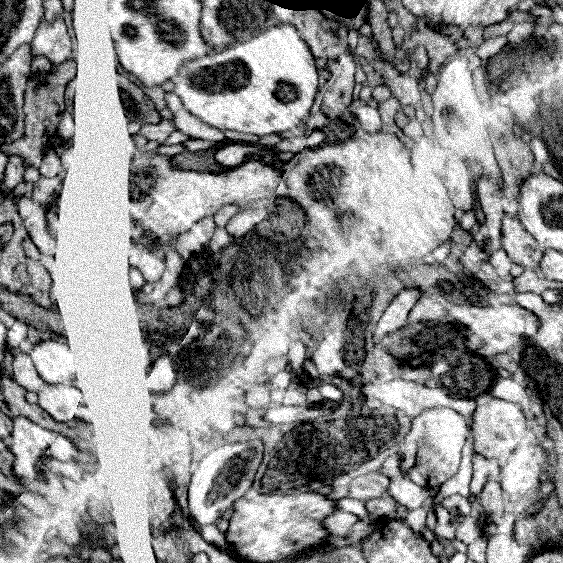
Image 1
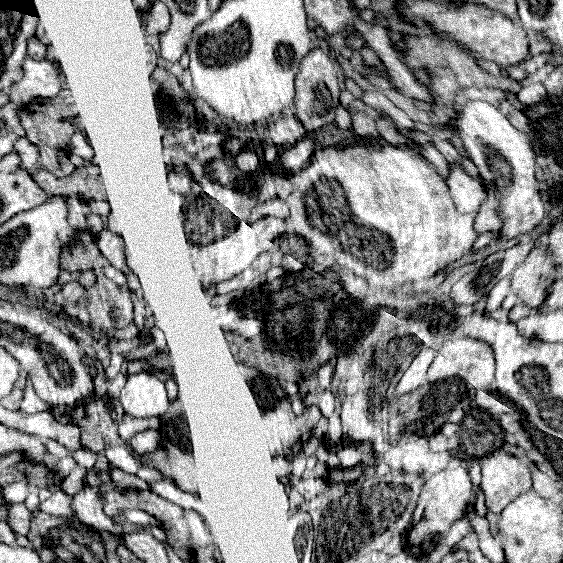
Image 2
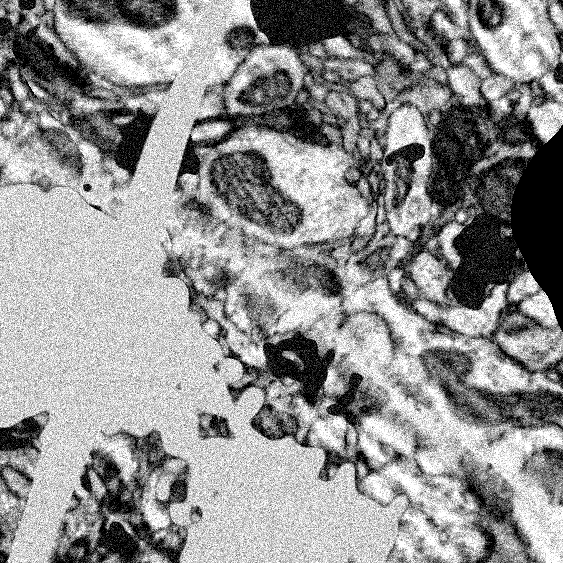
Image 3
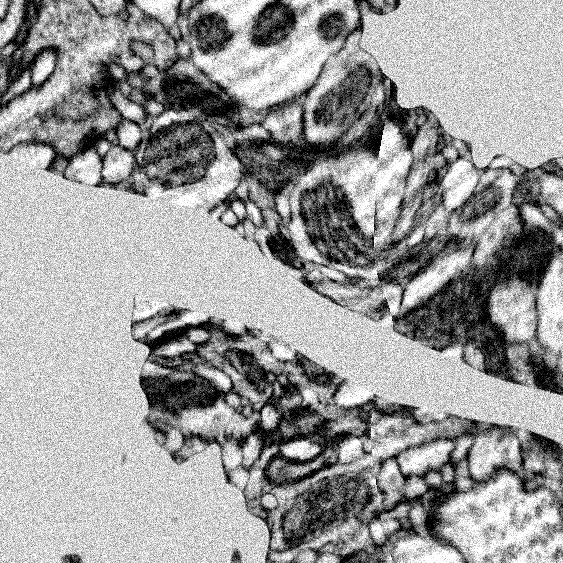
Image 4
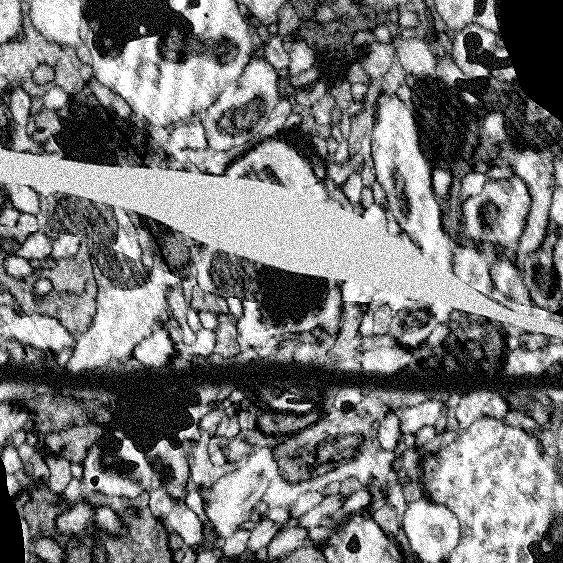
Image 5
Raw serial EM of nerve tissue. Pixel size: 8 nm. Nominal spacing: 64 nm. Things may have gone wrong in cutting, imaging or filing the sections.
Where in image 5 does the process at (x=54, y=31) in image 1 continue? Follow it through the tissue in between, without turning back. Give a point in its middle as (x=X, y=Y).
(x=0, y=13)

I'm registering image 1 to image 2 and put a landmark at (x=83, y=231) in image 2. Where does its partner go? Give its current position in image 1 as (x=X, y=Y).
(x=1, y=200)

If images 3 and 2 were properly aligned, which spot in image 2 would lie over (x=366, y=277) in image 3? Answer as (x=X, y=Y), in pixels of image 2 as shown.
(x=466, y=305)

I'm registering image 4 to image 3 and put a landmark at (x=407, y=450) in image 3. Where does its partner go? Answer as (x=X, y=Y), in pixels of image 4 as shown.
(x=510, y=470)

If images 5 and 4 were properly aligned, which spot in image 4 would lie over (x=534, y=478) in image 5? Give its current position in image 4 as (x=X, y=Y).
(x=553, y=529)

